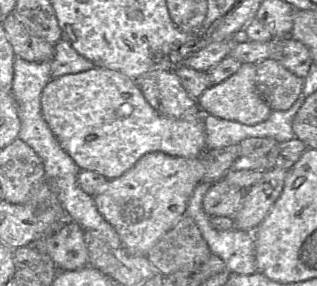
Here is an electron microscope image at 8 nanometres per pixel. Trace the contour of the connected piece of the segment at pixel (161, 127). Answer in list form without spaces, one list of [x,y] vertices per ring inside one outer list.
[[[97,67],[52,79],[41,94],[41,110],[64,151],[81,170],[94,171],[111,180],[123,175],[144,155],[163,152],[174,157],[200,157],[206,150],[201,118],[175,119],[161,115],[146,100],[136,81],[121,72]]]

